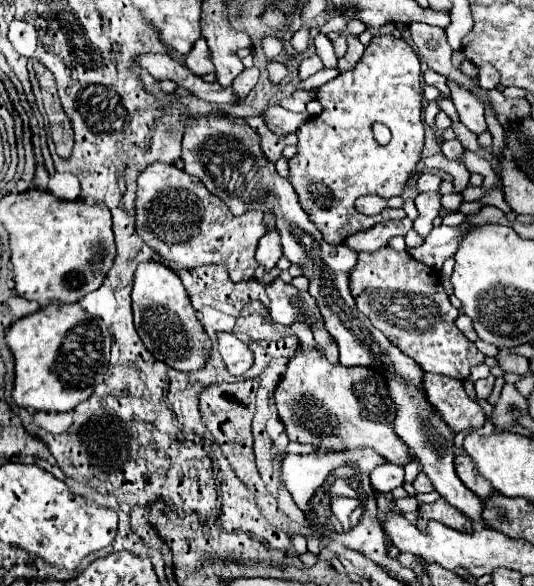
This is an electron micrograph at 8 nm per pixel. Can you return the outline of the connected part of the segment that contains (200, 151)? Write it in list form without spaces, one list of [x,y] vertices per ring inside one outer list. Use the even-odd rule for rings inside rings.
[[[217,112],[205,116],[189,116],[183,136],[183,162],[185,172],[197,176],[207,190],[219,196],[233,216],[241,216],[249,210],[271,212],[277,216],[277,232],[281,236],[283,254],[303,266],[303,276],[309,278],[309,294],[317,300],[325,318],[327,332],[339,346],[339,360],[343,366],[365,366],[377,372],[385,372],[387,392],[395,404],[395,434],[409,446],[411,454],[421,462],[423,472],[431,478],[435,490],[457,510],[471,520],[481,522],[483,502],[469,488],[463,486],[453,468],[453,438],[455,434],[443,424],[443,418],[431,408],[427,396],[423,396],[423,370],[421,366],[391,344],[383,332],[379,332],[367,316],[363,316],[349,292],[349,270],[357,262],[357,252],[347,244],[327,244],[321,232],[309,222],[307,214],[299,206],[297,194],[291,182],[277,174],[275,164],[269,162],[261,150],[257,130],[253,130],[243,118],[231,118]]]

